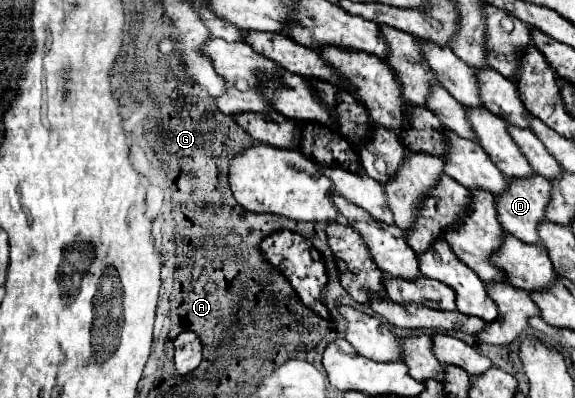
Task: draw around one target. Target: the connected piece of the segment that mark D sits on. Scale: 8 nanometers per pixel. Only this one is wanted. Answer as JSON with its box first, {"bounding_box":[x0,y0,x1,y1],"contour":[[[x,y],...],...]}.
{"bounding_box":[496,175,550,243],"contour":[[[542,175],[532,177],[506,177],[508,189],[496,195],[496,213],[504,231],[512,233],[524,243],[538,243],[536,227],[544,221],[544,209],[550,199],[550,181]]]}

